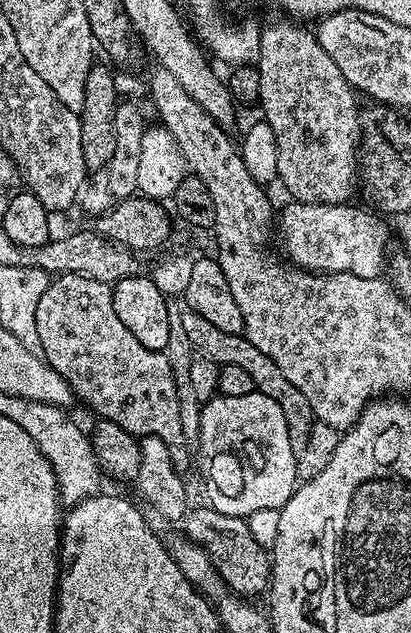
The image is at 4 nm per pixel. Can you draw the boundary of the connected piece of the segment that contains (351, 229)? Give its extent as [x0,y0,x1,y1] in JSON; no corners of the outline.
[275,200,389,279]

